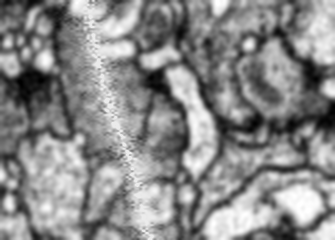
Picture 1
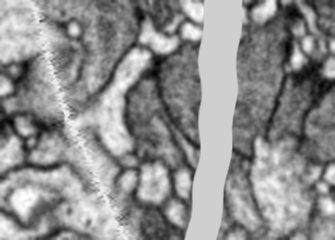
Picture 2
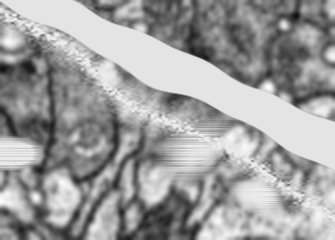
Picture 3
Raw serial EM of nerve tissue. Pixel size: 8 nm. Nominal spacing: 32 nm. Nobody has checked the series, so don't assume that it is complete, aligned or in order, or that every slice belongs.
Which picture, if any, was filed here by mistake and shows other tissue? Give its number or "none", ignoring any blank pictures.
none

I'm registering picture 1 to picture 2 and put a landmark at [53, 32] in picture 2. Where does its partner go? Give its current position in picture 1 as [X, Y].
[270, 46]

